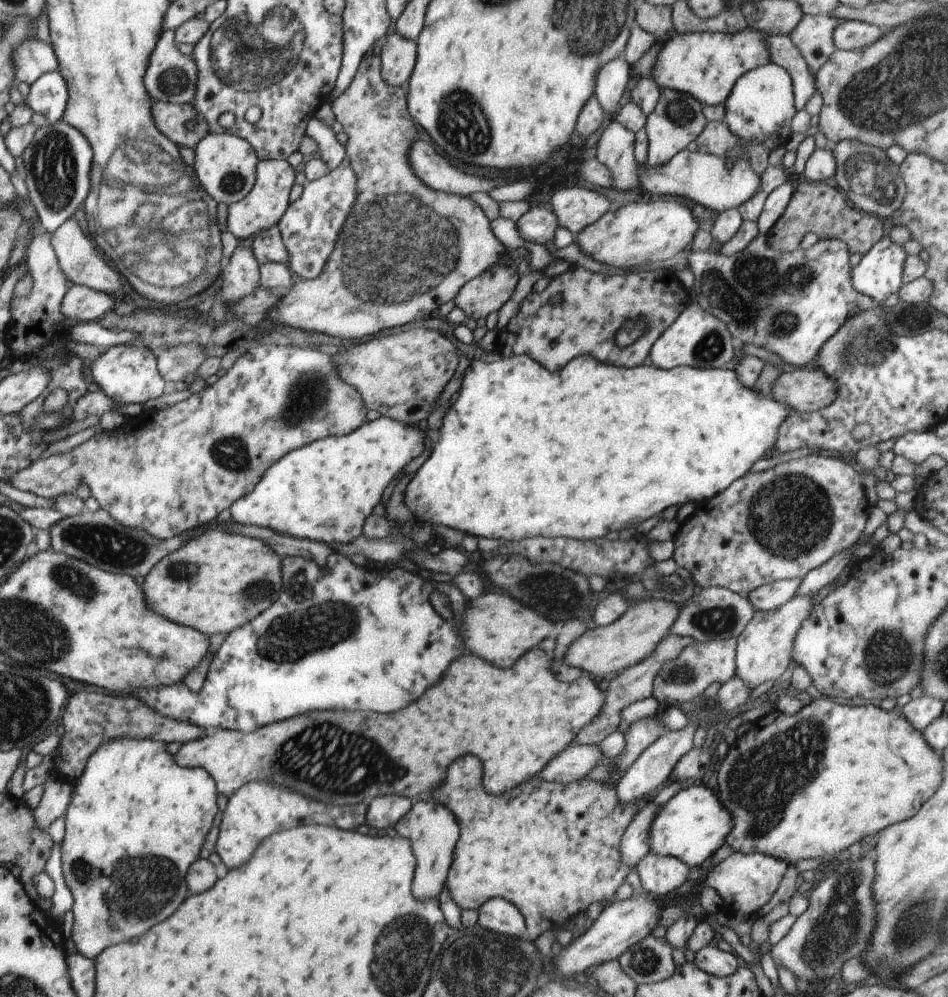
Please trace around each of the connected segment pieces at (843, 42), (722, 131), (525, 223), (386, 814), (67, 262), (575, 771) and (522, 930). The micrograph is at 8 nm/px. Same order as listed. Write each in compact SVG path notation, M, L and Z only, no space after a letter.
M848 19L834 30L832 40L836 49L860 50L864 46L878 42L886 33L870 22Z
M723 120L707 122L695 142L698 152L702 154L724 156L728 150L740 148L740 137L732 134Z
M531 208L516 223L519 235L528 242L541 245L550 244L558 228L558 218L553 211L544 208Z
M398 794L377 796L367 805L366 823L378 830L394 827L412 804L411 798Z
M74 218L68 220L67 223L52 233L51 244L58 254L60 268L66 273L67 280L71 280L75 285L84 285L96 289L98 292L104 292L108 296L126 297L118 273L114 268L110 268L110 264L100 256L98 248L88 237L89 234L82 231Z
M573 744L556 754L537 774L542 780L554 783L571 783L584 779L604 756L598 744Z
M496 898L496 900L488 900L488 904L484 904L484 908L478 908L478 924L492 932L500 934L508 934L516 936L516 938L524 938L527 932L526 919L514 904Z

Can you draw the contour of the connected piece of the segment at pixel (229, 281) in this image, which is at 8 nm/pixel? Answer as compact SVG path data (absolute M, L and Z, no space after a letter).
M251 247L235 248L230 261L222 272L221 296L227 306L238 303L260 287L259 261Z

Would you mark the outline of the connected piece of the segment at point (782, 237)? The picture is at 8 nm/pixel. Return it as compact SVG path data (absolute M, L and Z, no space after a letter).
M799 178L786 210L766 234L768 246L778 252L792 252L799 248L802 238L808 232L814 232L819 239L832 238L844 241L850 255L855 252L865 255L884 236L882 219L864 211L858 212L854 206L848 204L840 190L829 186L826 181L808 182Z

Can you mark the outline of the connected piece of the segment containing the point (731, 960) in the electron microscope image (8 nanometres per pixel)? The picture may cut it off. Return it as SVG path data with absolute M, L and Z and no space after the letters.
M716 943L699 950L693 960L694 966L710 976L727 977L738 968L736 956L728 950L721 950Z

